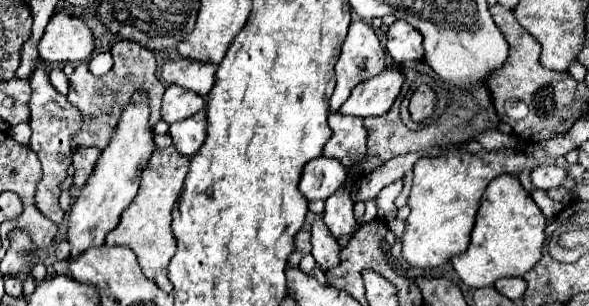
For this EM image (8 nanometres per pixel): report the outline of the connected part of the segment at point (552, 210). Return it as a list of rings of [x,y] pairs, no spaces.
[[[534,189],[534,191],[530,193],[530,197],[536,201],[536,205],[540,207],[540,211],[544,213],[544,217],[546,217],[548,221],[552,221],[552,219],[564,209],[562,203],[552,201],[552,199],[546,195],[546,191],[542,191],[542,189]]]

